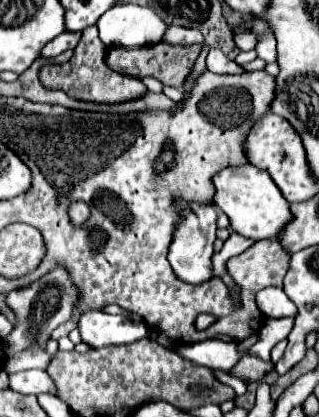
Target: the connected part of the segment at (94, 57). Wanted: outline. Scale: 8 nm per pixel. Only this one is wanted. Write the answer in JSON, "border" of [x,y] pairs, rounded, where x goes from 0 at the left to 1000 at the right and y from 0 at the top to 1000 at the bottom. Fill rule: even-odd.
{"border":[[[285,65],[285,70],[260,74],[260,98],[235,113],[229,137],[197,156],[135,156],[122,170],[122,189],[141,209],[185,213],[185,218],[197,218],[216,233],[248,237],[248,242],[361,252],[361,247],[423,242],[423,237],[448,233],[461,223],[461,209],[448,204],[448,194],[348,170],[329,151],[329,127],[335,127],[335,113],[317,103],[304,70]]]}

